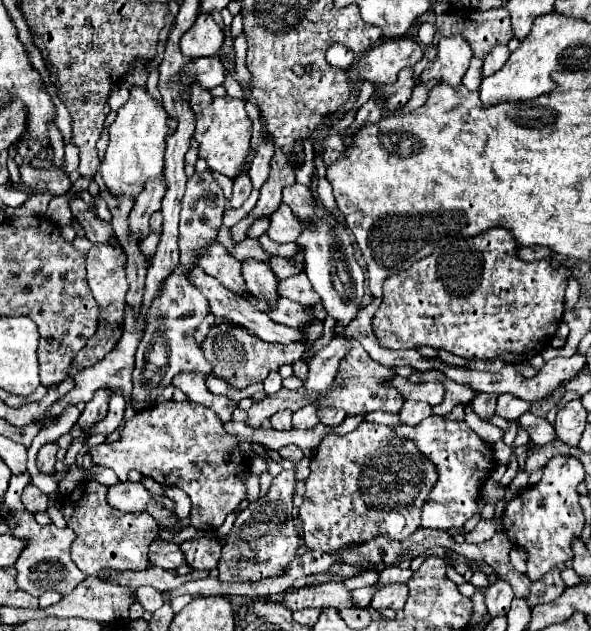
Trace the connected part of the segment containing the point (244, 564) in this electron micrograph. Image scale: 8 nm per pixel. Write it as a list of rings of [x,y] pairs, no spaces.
[[[294,469],[282,471],[272,479],[272,501],[252,501],[244,511],[236,515],[236,525],[228,533],[218,563],[218,579],[224,581],[258,581],[262,577],[280,575],[284,567],[296,557],[298,535],[292,519],[292,495],[294,495]]]

